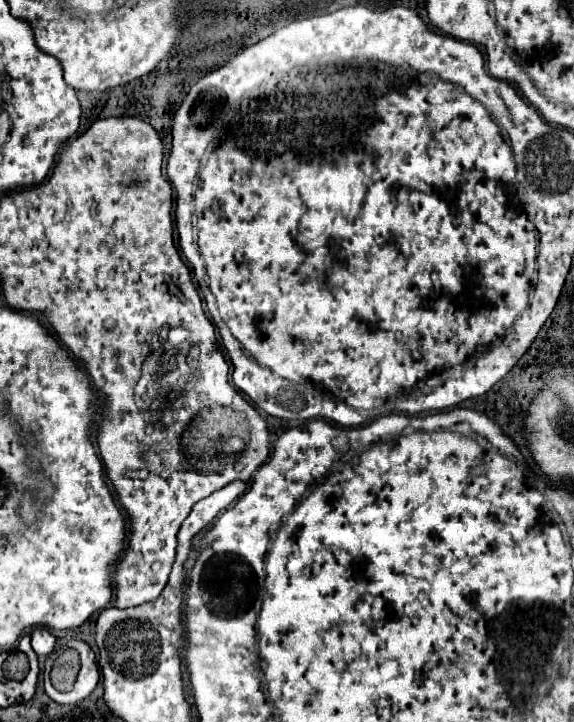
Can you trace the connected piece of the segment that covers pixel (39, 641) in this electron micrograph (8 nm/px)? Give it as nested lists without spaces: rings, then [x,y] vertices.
[[[34,628],[32,630],[32,648],[36,654],[44,654],[48,656],[54,650],[54,636],[46,630],[46,628]]]

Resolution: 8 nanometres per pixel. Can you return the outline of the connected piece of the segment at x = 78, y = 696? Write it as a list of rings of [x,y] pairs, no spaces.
[[[72,640],[70,646],[80,652],[80,660],[82,660],[82,668],[80,668],[80,674],[78,674],[74,688],[70,692],[58,692],[52,686],[48,676],[46,676],[46,684],[44,684],[46,694],[58,704],[76,704],[76,702],[84,700],[96,688],[96,684],[100,680],[100,670],[98,670],[98,664],[96,664],[94,650],[86,642],[80,642],[80,640]]]

